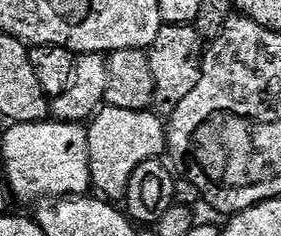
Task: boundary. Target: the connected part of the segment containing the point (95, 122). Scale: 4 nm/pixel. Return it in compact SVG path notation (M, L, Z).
M105 105L98 110L88 124L87 145L91 165L92 190L109 201L124 200L127 185L131 185L131 173L143 165L143 161L160 159L165 151L165 127L162 116L152 110L115 109Z

